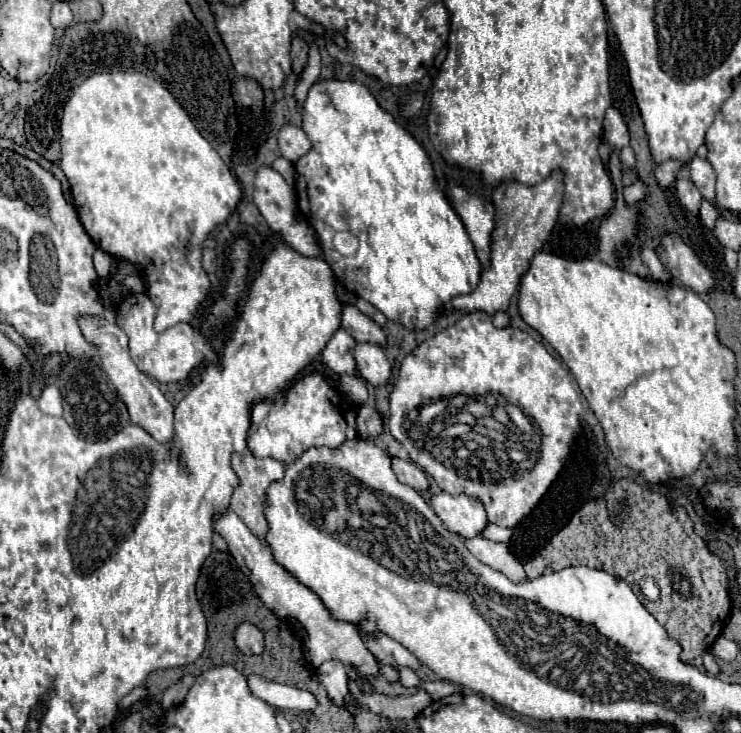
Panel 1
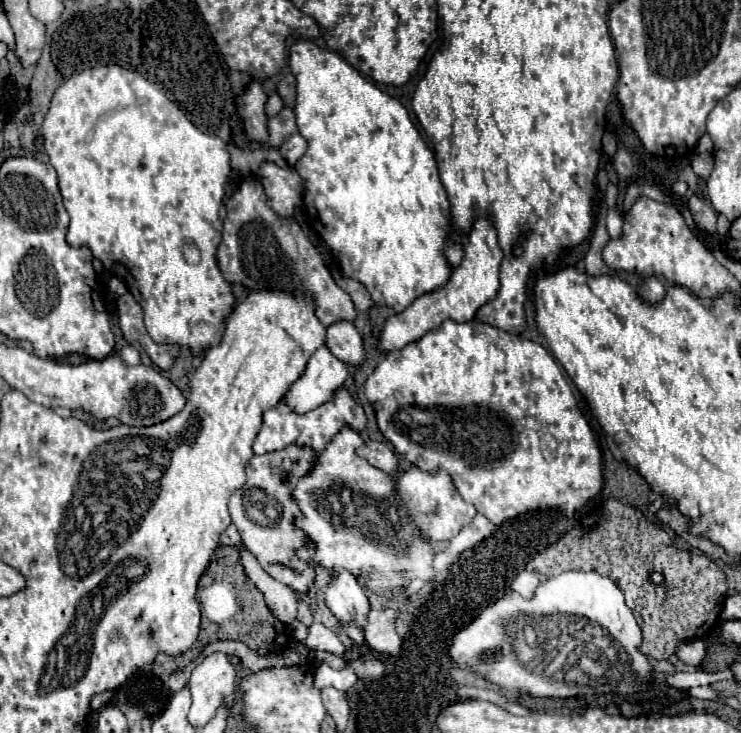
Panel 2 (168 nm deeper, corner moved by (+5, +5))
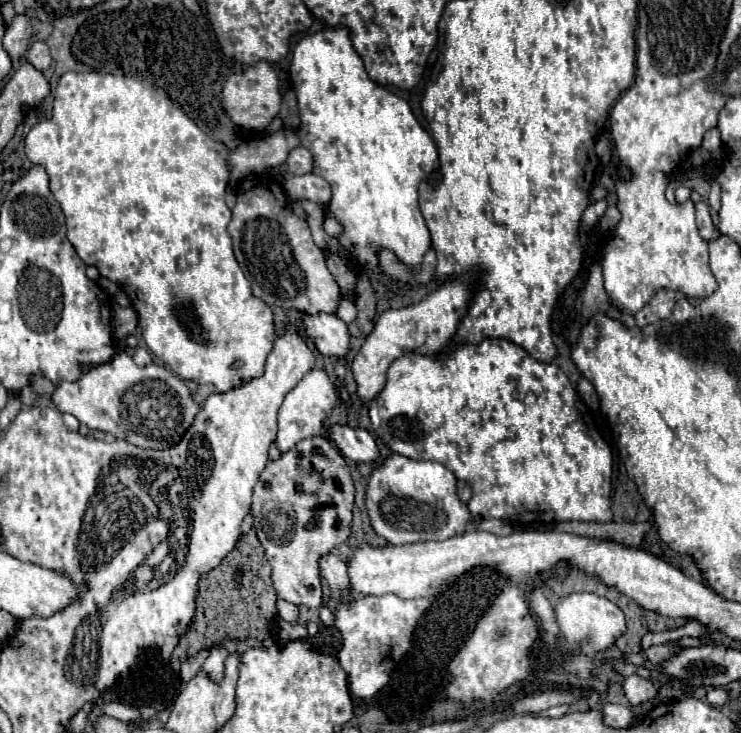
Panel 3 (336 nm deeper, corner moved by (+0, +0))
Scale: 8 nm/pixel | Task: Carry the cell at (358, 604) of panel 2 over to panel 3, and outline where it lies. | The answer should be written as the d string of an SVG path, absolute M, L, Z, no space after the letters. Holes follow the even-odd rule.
M328 553L328 555L322 555L318 559L318 567L320 567L320 575L328 581L330 593L334 595L334 599L338 599L340 595L348 595L350 593L348 571L346 571L346 563L342 559L338 559L336 555Z

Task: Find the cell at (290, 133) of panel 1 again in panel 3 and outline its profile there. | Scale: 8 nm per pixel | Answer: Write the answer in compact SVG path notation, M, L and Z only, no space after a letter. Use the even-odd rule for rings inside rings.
M296 147L290 151L286 159L286 173L290 175L306 175L312 171L312 153L304 147Z

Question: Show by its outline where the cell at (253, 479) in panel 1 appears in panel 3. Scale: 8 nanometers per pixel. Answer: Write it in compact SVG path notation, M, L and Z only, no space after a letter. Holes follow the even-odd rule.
M326 437L302 439L294 449L282 453L278 461L266 465L254 487L250 511L272 565L276 595L294 605L320 607L322 577L318 559L352 535L354 481L346 459Z

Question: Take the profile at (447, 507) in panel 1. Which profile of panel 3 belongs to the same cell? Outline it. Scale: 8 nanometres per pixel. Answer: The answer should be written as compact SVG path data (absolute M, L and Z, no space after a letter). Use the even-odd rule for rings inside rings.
M392 453L382 463L376 463L366 485L366 511L372 529L388 543L418 543L418 541L444 541L460 535L468 529L470 511L456 493L456 477L444 465L436 461L416 461L398 453Z

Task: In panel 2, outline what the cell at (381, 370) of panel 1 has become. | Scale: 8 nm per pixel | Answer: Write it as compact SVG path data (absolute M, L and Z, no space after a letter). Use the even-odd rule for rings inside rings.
M337 322L327 328L327 342L333 356L343 360L351 366L361 366L367 358L363 338L359 336L357 328L349 322Z

